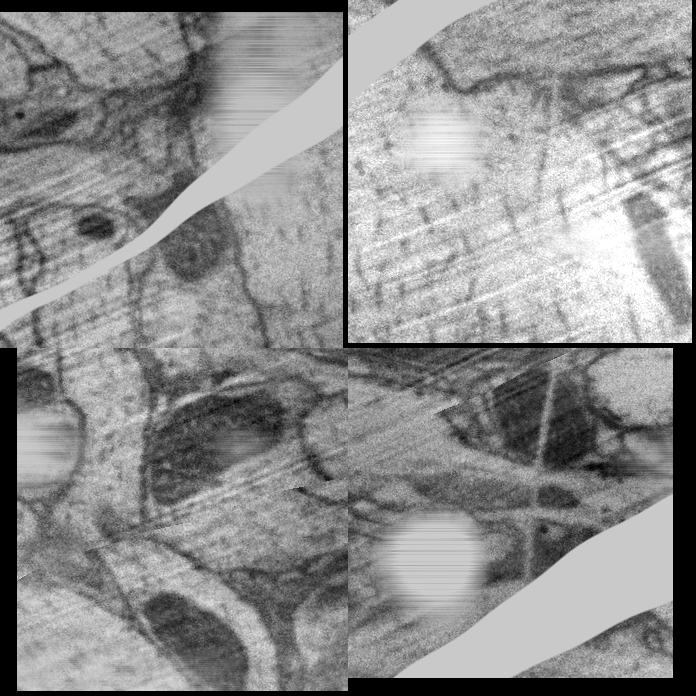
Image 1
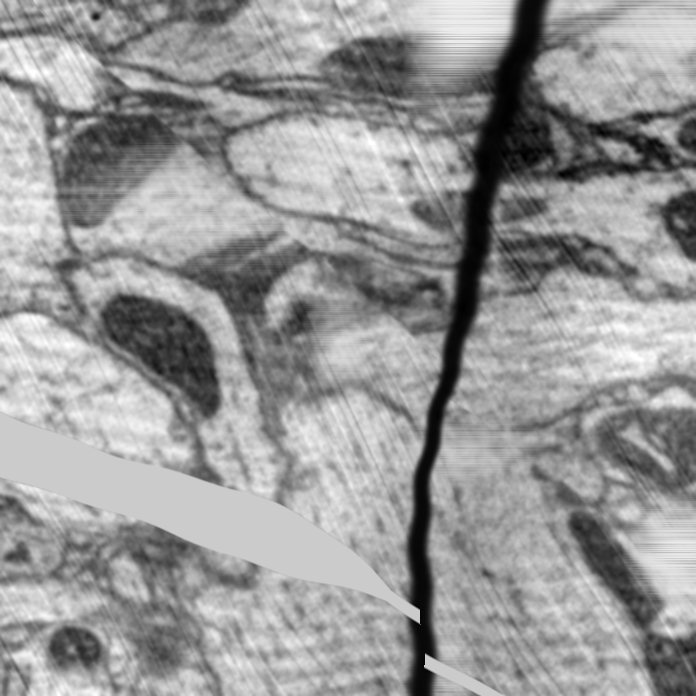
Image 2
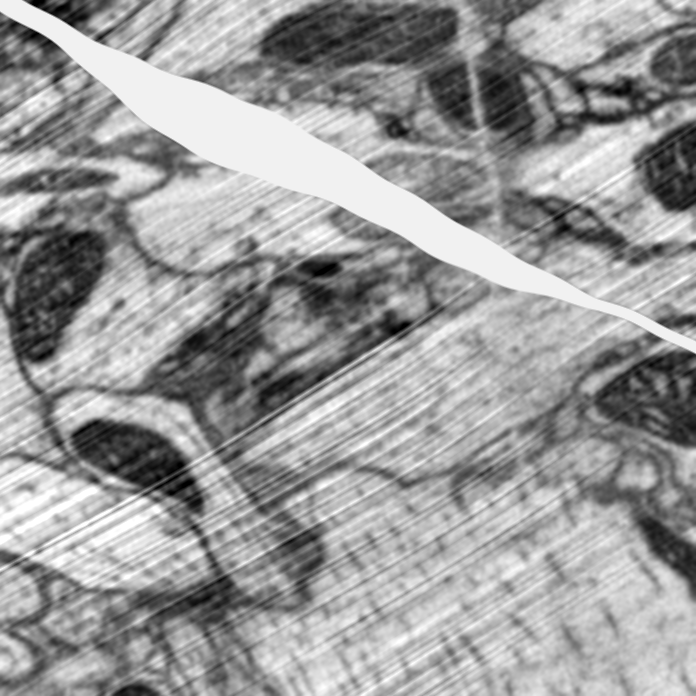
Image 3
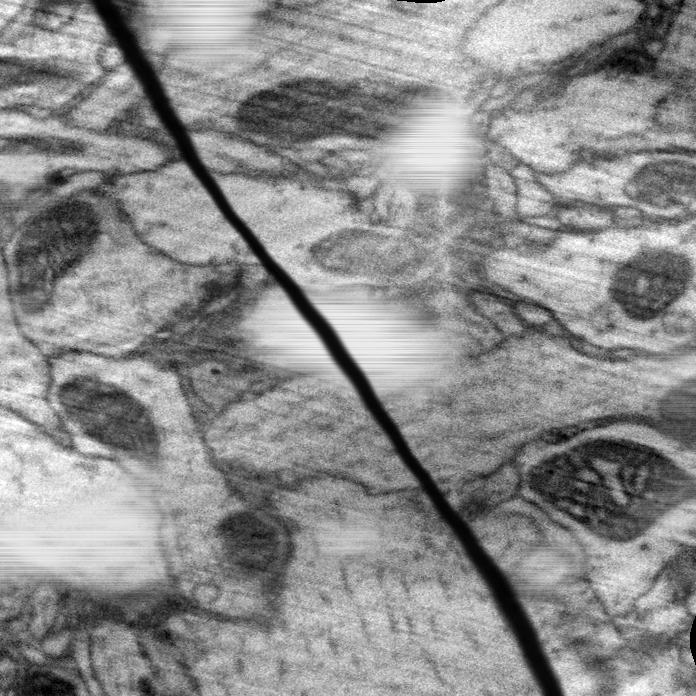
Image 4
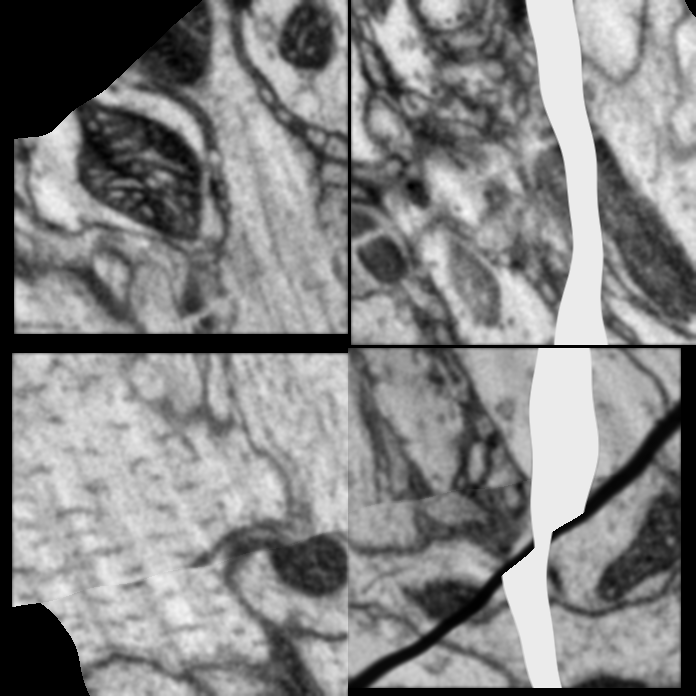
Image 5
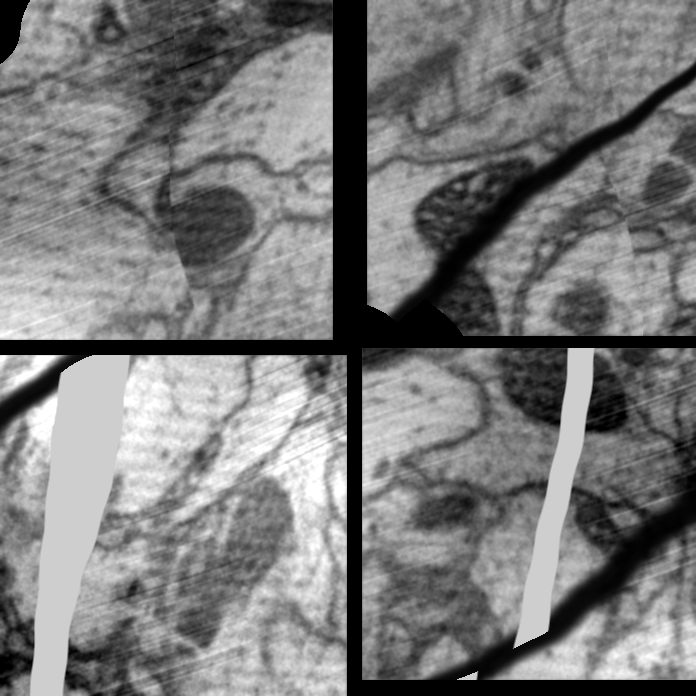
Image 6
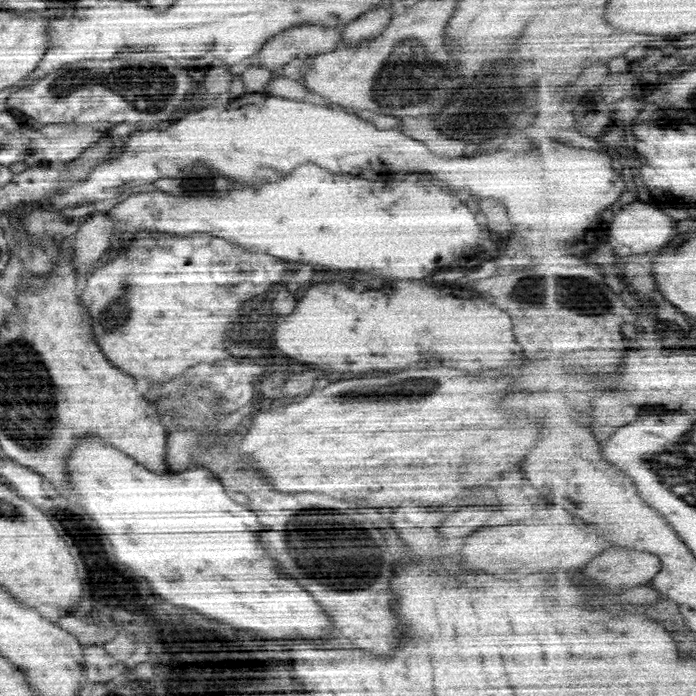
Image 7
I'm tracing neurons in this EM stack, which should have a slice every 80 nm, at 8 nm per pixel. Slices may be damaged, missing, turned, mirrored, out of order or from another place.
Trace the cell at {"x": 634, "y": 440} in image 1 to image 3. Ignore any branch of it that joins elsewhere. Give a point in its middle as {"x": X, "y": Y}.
{"x": 602, "y": 104}

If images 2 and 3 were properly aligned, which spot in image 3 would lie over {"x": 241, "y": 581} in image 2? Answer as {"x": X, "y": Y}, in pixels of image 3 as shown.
{"x": 278, "y": 596}

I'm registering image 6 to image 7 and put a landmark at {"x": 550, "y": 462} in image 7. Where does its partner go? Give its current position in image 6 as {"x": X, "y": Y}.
{"x": 556, "y": 79}

